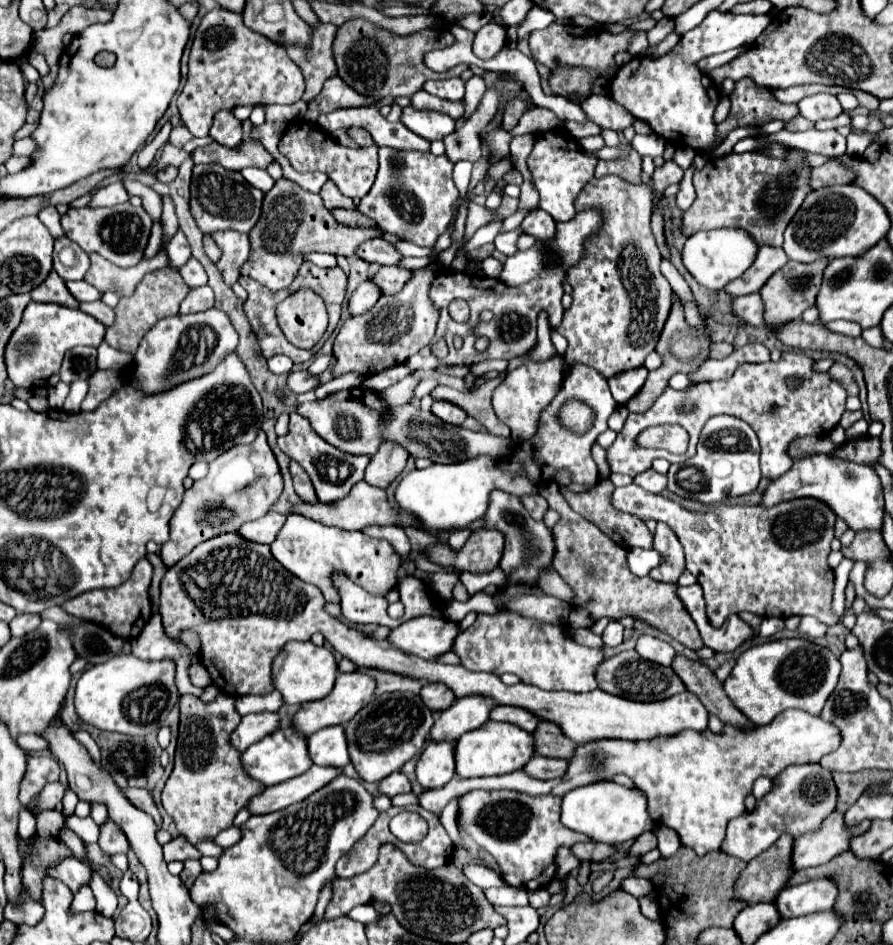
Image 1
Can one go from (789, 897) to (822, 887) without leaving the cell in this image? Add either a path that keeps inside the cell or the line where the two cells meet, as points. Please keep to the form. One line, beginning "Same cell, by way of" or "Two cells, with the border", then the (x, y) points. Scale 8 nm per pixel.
Same cell, by way of (806, 889)

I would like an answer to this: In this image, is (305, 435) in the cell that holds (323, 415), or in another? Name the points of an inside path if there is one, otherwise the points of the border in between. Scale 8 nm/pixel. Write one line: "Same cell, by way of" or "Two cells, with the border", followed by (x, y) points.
Two cells, with the border (296, 411), (309, 420), (313, 430), (323, 440), (332, 444), (335, 448), (339, 448), (339, 450), (347, 454), (367, 455), (370, 457)

